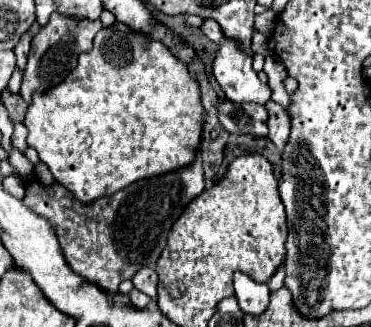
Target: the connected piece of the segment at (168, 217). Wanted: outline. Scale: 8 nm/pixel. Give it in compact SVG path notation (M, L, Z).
M197 154L195 162L187 168L139 180L113 196L95 200L89 206L83 206L57 182L53 186L45 186L43 182L33 180L27 182L25 188L25 204L55 226L71 270L87 276L107 292L117 292L123 280L131 280L135 272L145 266L155 266L161 250L167 246L167 236L173 222L181 216L185 206L205 190L205 182L201 154Z

